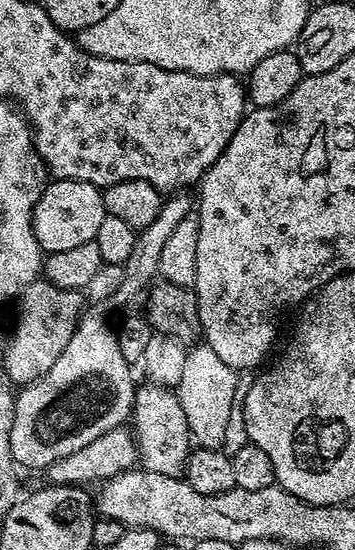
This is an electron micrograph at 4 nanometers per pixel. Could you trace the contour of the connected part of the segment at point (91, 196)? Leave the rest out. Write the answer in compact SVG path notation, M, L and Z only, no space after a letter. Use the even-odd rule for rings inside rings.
M61 178L48 181L43 187L43 194L33 208L31 227L44 255L69 252L69 248L95 241L97 232L101 229L101 220L105 220L107 214L103 203L103 190L100 187Z

